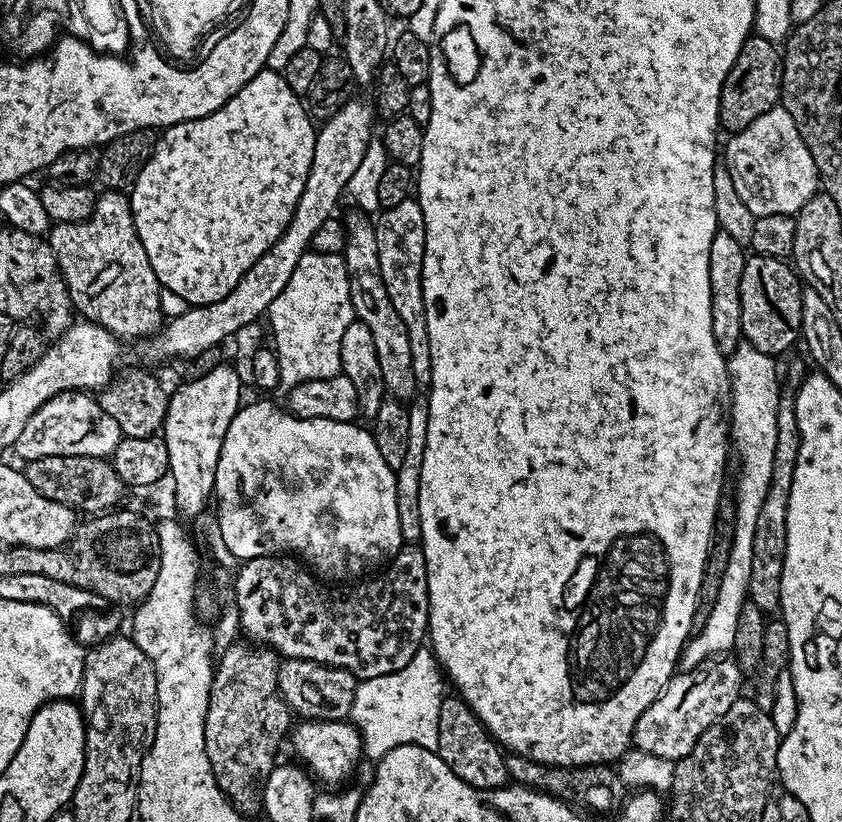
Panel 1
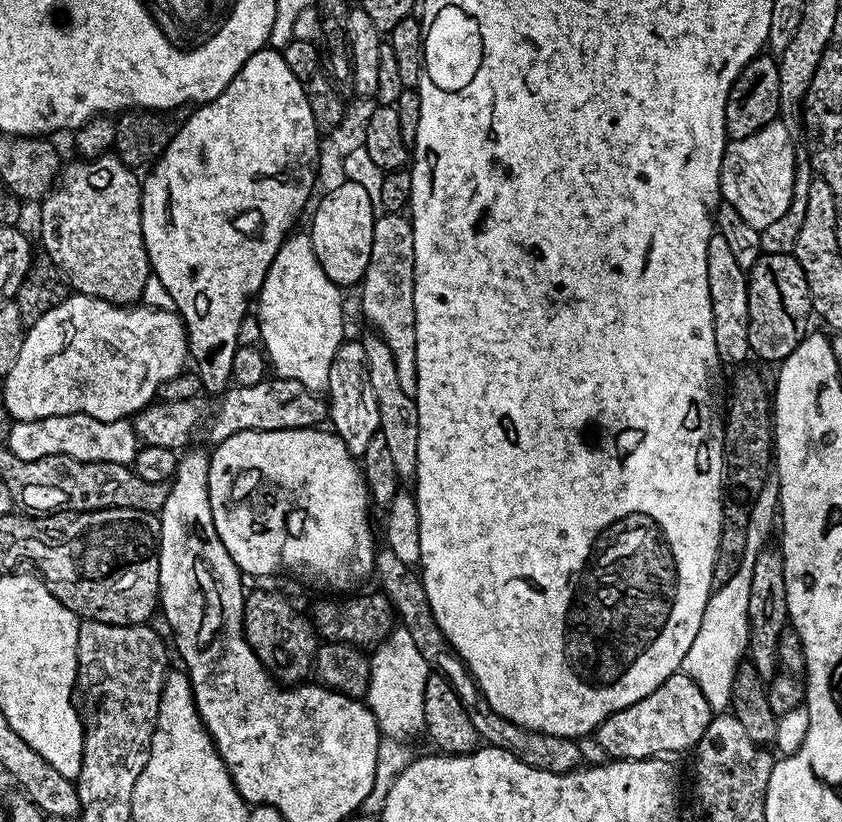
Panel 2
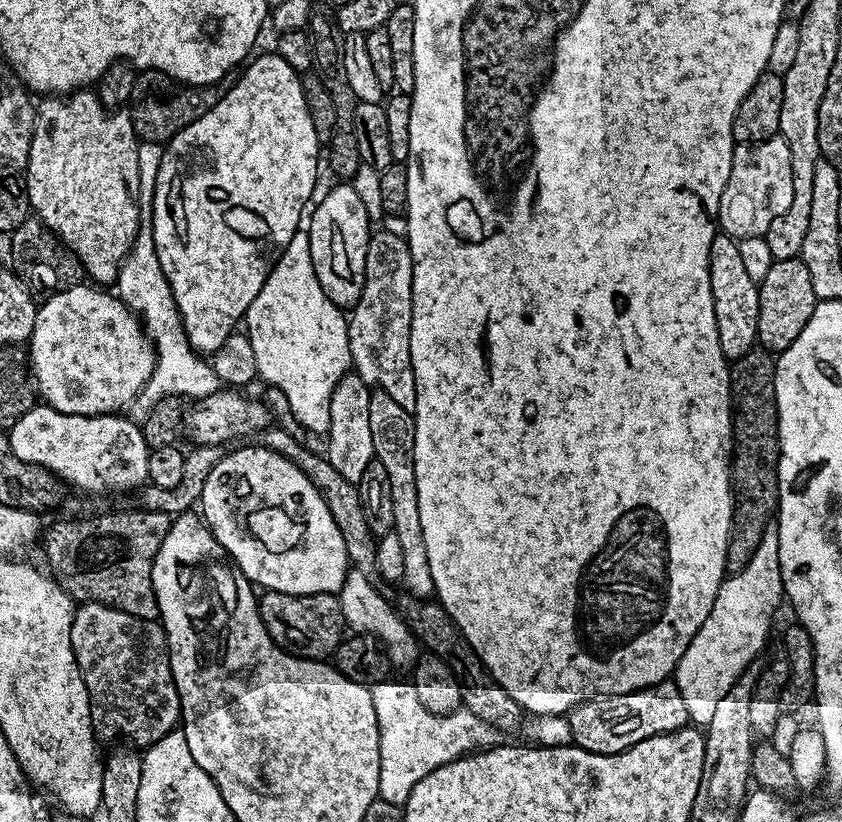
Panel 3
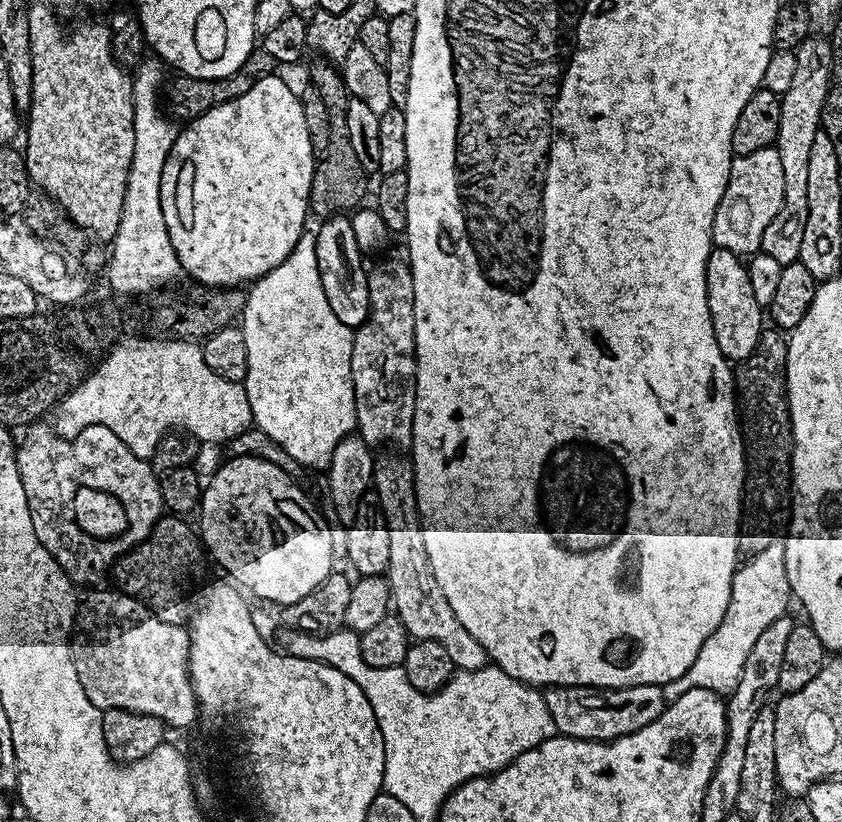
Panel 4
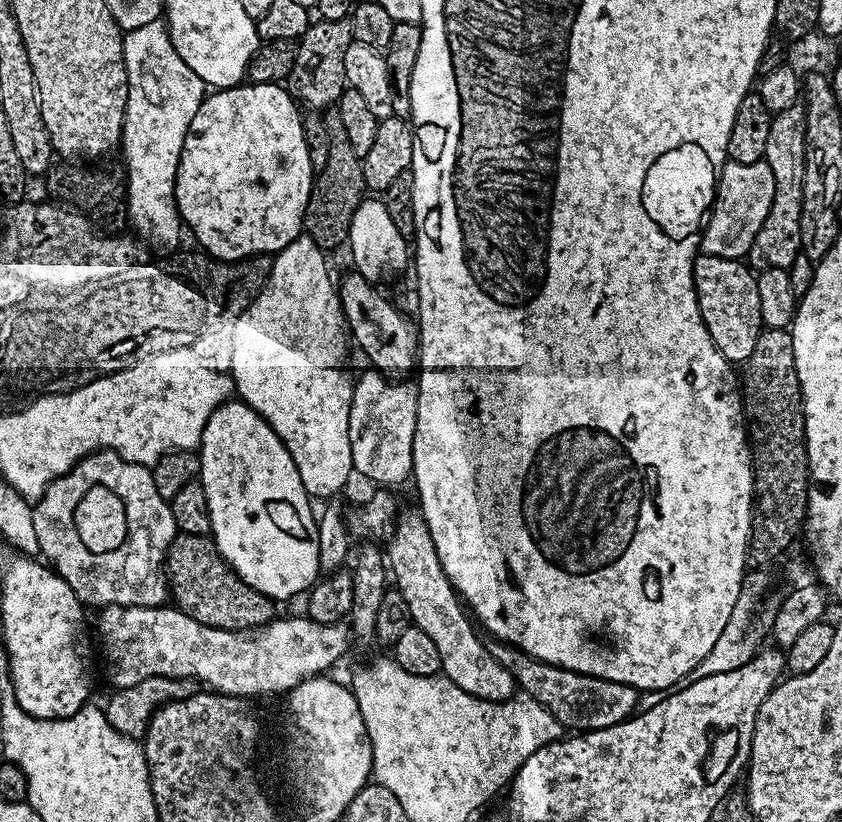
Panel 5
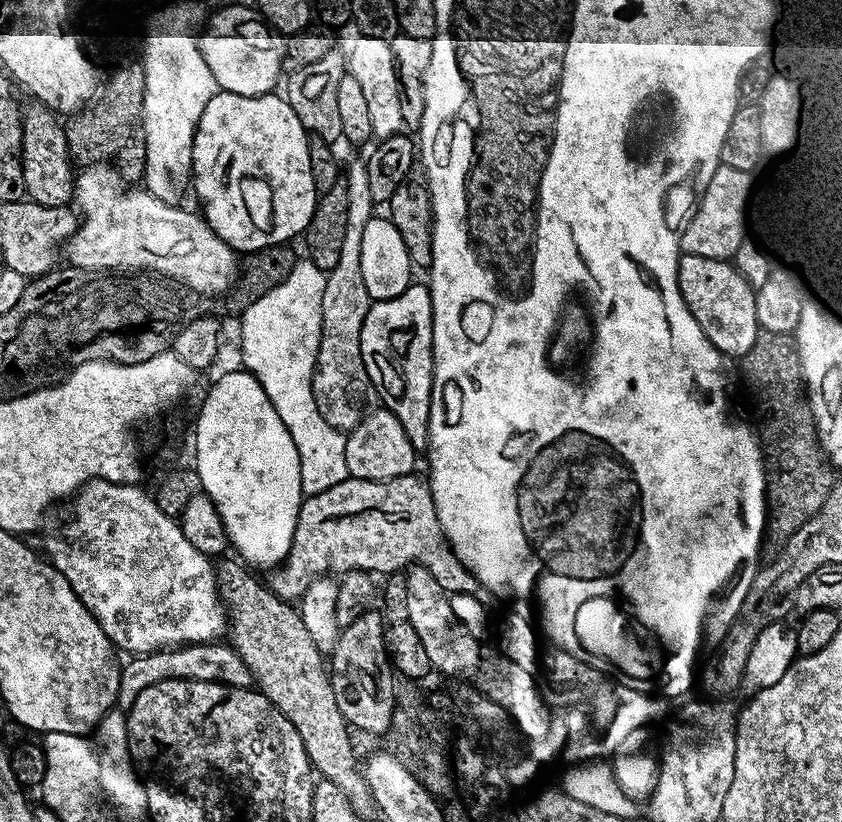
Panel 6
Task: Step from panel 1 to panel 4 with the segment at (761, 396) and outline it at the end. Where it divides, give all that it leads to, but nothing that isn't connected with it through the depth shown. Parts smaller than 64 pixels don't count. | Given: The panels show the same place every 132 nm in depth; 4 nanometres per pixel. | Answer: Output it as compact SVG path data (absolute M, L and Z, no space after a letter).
M782 568L776 570L737 569L731 584L731 598L727 612L715 633L703 643L690 670L680 679L661 685L665 703L672 703L686 691L698 688L709 689L721 696L729 695L737 686L745 665L746 655L754 646L755 639L762 634L771 622L787 613L788 602L792 600L792 591Z

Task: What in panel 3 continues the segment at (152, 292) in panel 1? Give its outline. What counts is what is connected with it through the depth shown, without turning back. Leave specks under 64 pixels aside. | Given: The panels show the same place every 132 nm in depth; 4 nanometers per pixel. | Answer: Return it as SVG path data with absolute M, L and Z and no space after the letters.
M92 90L52 94L36 104L36 125L26 165L26 187L31 211L79 258L87 279L100 286L115 285L120 267L130 254L142 227L138 139L132 117L124 110L109 110Z

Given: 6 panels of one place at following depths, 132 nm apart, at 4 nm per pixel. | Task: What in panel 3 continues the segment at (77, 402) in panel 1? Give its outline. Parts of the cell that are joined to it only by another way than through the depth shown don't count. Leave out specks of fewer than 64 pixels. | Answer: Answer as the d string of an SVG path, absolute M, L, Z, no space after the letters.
M40 402L30 409L12 428L7 429L6 443L22 462L37 464L56 473L65 485L73 484L86 492L112 492L115 488L136 488L148 484L148 448L141 432L141 425L127 420L124 414L107 416L79 416L62 414Z

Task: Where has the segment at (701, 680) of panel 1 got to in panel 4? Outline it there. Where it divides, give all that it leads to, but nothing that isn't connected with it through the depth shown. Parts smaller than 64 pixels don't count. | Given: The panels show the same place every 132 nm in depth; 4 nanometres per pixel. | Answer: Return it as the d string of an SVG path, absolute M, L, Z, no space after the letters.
M639 684L629 688L557 688L544 692L544 701L561 736L575 740L617 740L642 730L658 719L665 710L663 690L658 684Z

